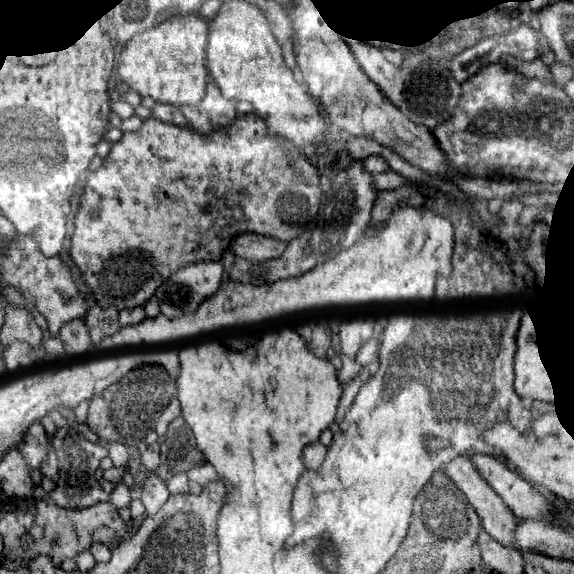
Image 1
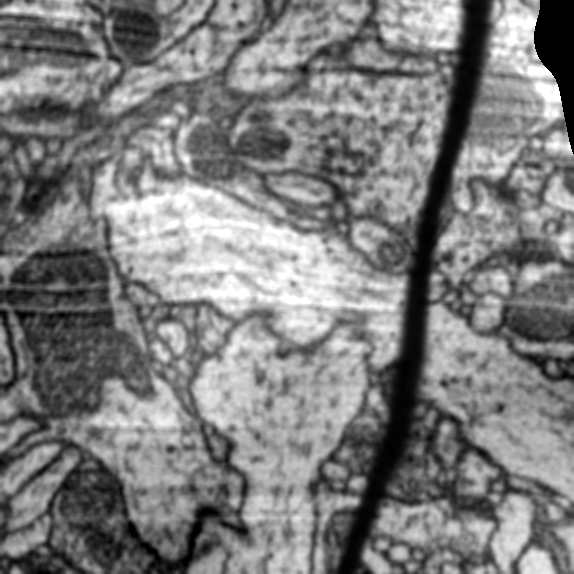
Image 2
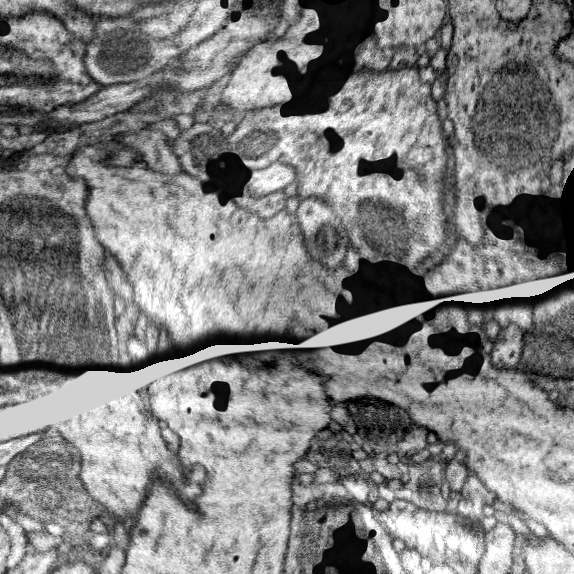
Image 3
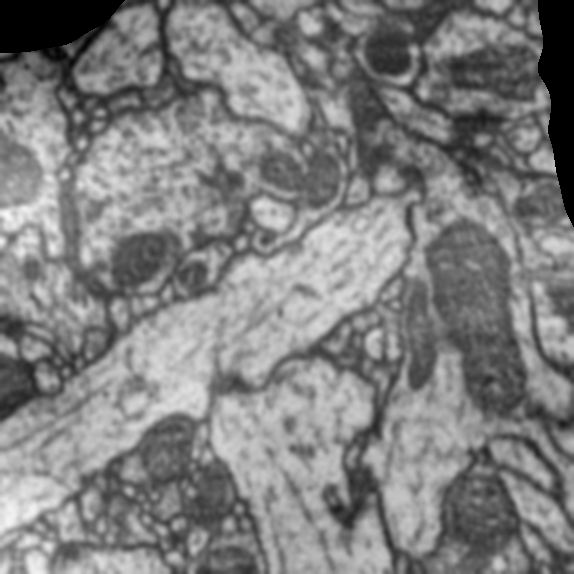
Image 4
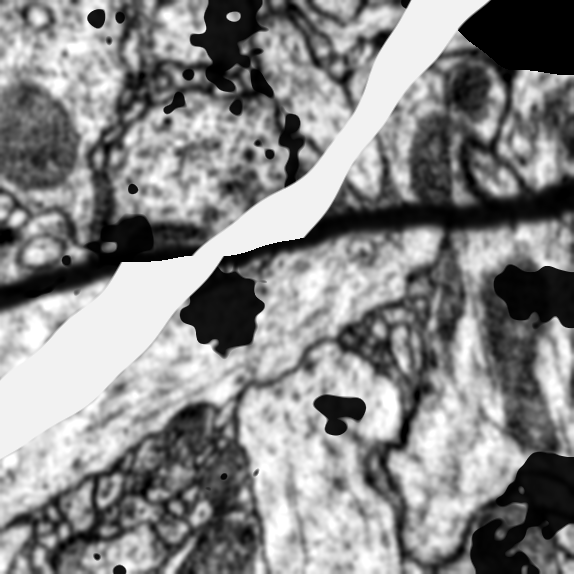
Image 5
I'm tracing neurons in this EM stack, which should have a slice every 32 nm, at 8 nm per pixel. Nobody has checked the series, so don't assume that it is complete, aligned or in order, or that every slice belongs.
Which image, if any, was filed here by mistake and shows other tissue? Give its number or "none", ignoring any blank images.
none

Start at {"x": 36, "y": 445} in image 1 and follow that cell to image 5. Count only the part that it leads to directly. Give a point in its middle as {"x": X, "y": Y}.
{"x": 109, "y": 487}

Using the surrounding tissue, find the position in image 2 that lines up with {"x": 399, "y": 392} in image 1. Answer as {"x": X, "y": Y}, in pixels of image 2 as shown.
{"x": 132, "y": 388}

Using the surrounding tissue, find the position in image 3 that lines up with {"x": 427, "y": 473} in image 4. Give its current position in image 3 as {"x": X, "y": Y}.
{"x": 102, "y": 444}

